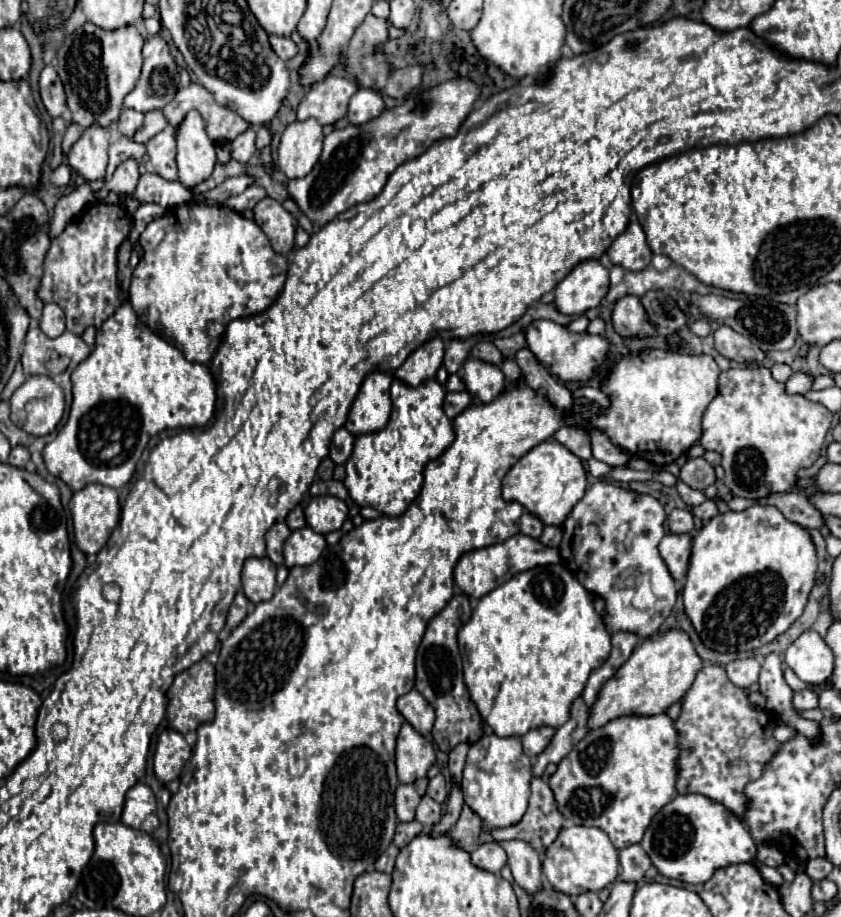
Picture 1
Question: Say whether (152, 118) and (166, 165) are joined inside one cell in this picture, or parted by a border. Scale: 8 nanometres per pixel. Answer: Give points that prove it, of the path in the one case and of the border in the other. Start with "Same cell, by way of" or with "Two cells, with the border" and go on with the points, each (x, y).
Two cells, with the border (146, 145), (156, 134), (158, 134), (158, 132), (162, 132), (162, 130), (165, 130), (169, 125)

